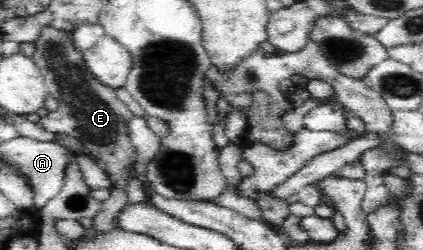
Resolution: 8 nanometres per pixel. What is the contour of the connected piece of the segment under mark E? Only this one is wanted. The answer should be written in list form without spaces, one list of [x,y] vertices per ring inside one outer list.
[[[48,27],[34,42],[35,65],[43,73],[48,93],[59,101],[57,110],[50,111],[40,123],[48,132],[78,140],[105,169],[112,182],[111,194],[103,202],[101,212],[93,218],[92,231],[108,231],[118,227],[117,213],[129,203],[127,186],[133,180],[134,164],[138,158],[137,149],[130,138],[134,112],[117,96],[115,90],[94,79],[85,67],[83,54],[73,49],[68,37],[69,32]]]

